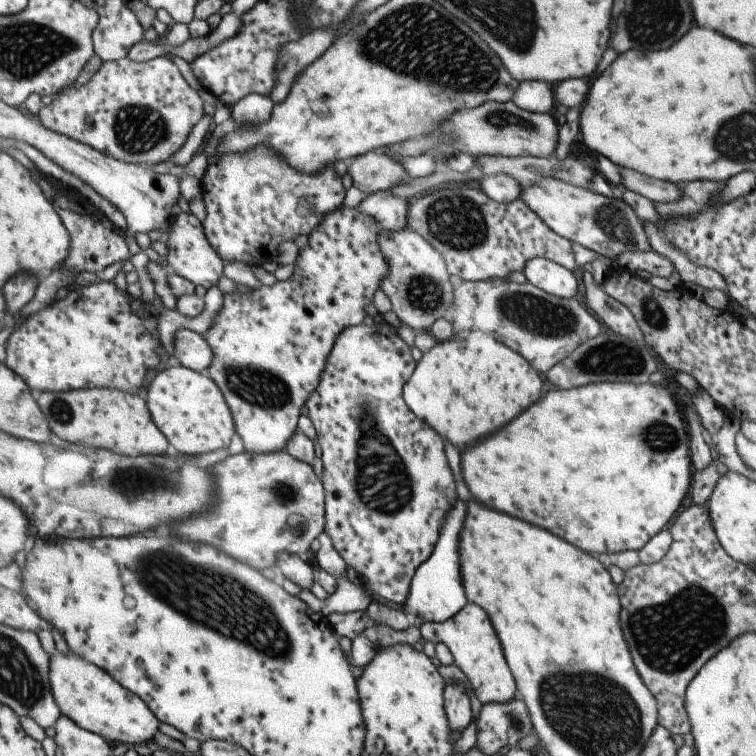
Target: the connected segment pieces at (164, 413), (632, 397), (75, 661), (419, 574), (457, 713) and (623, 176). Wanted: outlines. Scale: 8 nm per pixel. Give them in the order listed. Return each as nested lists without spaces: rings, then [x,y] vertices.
[[[179,364],[158,369],[146,387],[145,402],[157,430],[184,456],[198,456],[225,448],[234,433],[230,410],[215,383],[205,374]]]
[[[649,381],[637,384],[628,382],[589,383],[567,390],[550,390],[545,394],[545,398],[541,398],[533,406],[529,406],[529,410],[523,410],[513,422],[503,426],[499,432],[495,432],[487,440],[475,444],[473,448],[465,450],[465,454],[461,454],[461,476],[463,476],[469,492],[473,494],[473,498],[477,498],[481,504],[501,510],[509,516],[521,518],[529,524],[541,526],[541,528],[557,534],[559,538],[567,540],[569,544],[581,548],[583,552],[589,552],[589,554],[607,552],[609,554],[619,551],[638,551],[645,546],[649,538],[655,536],[671,522],[673,514],[681,506],[681,500],[683,500],[691,480],[694,479],[687,440],[689,440],[689,436],[687,436],[682,407],[675,402],[675,398],[667,388]]]
[[[55,652],[50,656],[48,679],[52,697],[57,703],[60,714],[68,716],[83,730],[101,735],[112,745],[125,743],[130,748],[139,745],[140,742],[152,745],[151,740],[159,731],[160,722],[137,695],[117,684],[104,670],[97,668],[93,663],[89,664],[89,662],[85,662],[71,652],[68,652],[65,656]]]
[[[457,500],[443,516],[439,536],[437,536],[429,558],[417,566],[410,578],[409,592],[400,609],[403,613],[409,612],[411,616],[421,618],[423,622],[440,623],[451,618],[468,602],[460,579],[460,558],[457,548],[457,534],[459,534],[463,518],[465,518],[465,506],[461,500]]]
[[[445,681],[442,701],[446,719],[453,731],[464,730],[470,722],[469,698],[464,684],[460,681]]]
[[[625,167],[616,169],[620,174],[620,183],[625,189],[640,194],[652,203],[666,203],[678,199],[680,195],[677,185],[673,183],[663,182]]]

